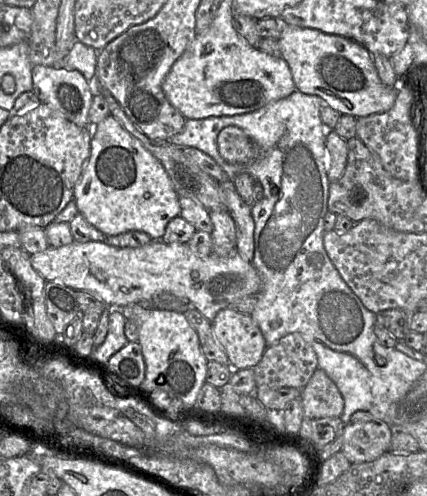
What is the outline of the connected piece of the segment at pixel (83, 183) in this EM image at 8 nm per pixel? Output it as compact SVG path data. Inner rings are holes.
M111 115L95 125L90 145L90 156L73 192L78 213L106 237L141 231L147 233L152 240L161 240L169 221L181 212L179 195L161 162Z

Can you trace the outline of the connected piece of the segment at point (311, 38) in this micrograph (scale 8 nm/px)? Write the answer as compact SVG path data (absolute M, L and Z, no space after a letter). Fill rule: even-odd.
M285 22L278 43L281 57L290 68L296 90L319 96L334 110L355 118L383 113L393 107L397 87L389 87L381 82L372 54L360 43L314 28L291 26Z

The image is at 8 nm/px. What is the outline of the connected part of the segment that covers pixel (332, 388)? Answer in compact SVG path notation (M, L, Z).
M317 368L301 390L303 418L339 418L344 400L337 386L320 368Z

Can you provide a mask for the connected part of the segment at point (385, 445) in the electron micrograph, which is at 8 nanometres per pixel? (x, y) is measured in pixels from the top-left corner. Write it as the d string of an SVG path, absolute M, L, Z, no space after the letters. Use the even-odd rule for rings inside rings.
M357 411L342 428L341 452L351 464L373 461L389 451L393 432L371 413Z

